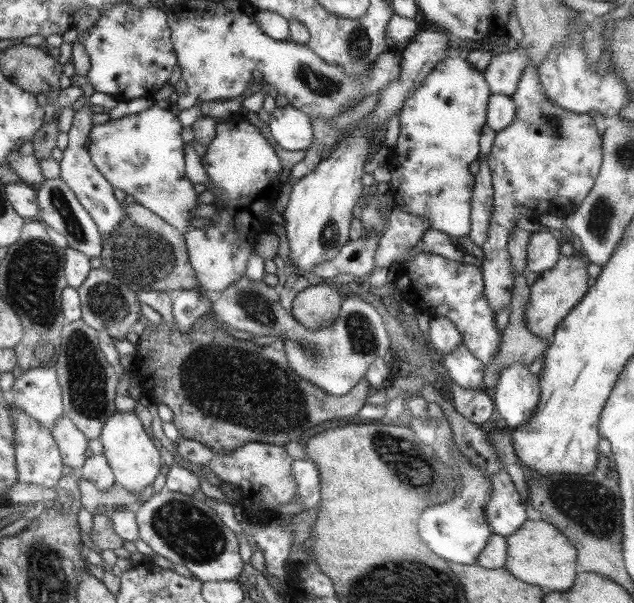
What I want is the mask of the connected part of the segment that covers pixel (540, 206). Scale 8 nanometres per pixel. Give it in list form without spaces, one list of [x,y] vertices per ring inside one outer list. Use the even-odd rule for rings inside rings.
[[[529,64],[523,68],[521,80],[516,84],[511,97],[516,107],[513,122],[503,130],[496,132],[491,152],[488,154],[489,170],[492,174],[494,188],[493,214],[489,222],[489,233],[482,245],[484,258],[480,267],[485,276],[486,298],[491,309],[499,312],[511,304],[514,288],[514,273],[511,268],[509,240],[515,230],[517,218],[528,218],[538,221],[544,213],[554,213],[559,217],[571,215],[578,210],[581,203],[594,188],[595,179],[602,170],[602,137],[595,127],[590,114],[576,114],[554,106],[548,96],[542,92],[542,81],[539,80],[538,69]]]

